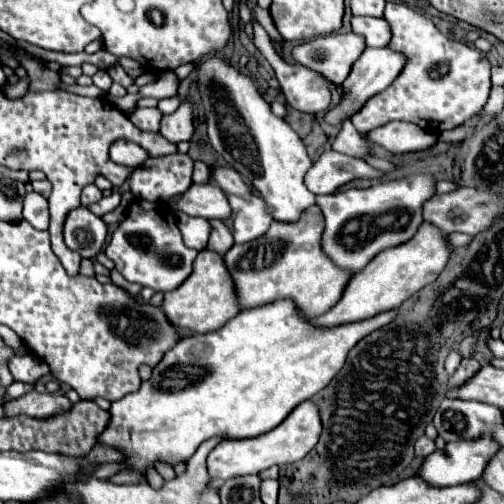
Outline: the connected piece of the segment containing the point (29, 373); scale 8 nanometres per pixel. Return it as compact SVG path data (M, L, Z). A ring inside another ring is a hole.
M33 354L14 356L9 360L8 365L15 381L35 383L42 376L50 373L48 366Z

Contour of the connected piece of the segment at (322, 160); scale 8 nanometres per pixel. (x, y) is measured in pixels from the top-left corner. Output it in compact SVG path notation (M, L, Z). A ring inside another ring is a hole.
M328 150L308 170L306 184L308 190L314 194L332 194L354 178L378 178L378 176L380 172L368 166L364 160Z

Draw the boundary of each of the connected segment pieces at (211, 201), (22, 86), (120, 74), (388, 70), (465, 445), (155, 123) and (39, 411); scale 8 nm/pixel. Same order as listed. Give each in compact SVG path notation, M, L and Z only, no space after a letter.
M214 182L206 186L192 184L180 198L170 202L170 208L174 212L184 212L188 216L202 216L206 220L212 218L224 220L224 216L228 216L230 212L226 194L220 188L216 188Z
M26 76L26 78L20 78L16 84L6 84L4 92L8 98L16 100L16 98L22 98L28 92L28 88L30 88L30 78Z
M114 64L114 66L110 66L110 68L106 68L106 72L110 74L110 78L114 80L114 82L118 82L118 84L122 84L124 88L128 88L130 84L132 84L132 78L124 72L124 68L120 66L120 64Z
M366 48L366 50L362 52L362 56L354 62L352 72L350 72L350 76L346 78L346 82L344 82L344 86L342 86L342 90L346 92L346 96L342 96L340 106L334 108L334 110L330 110L324 120L326 120L328 124L338 124L340 120L346 120L346 116L350 116L350 114L354 114L356 110L360 110L368 98L372 98L374 94L382 92L384 88L388 88L388 86L396 80L396 76L398 76L398 74L402 72L402 68L404 68L404 60L406 60L406 58L404 58L402 52L394 52L394 50L390 50L390 48Z
M484 434L474 440L460 440L460 442L448 442L442 450L432 452L426 462L420 468L420 476L428 480L428 484L436 486L448 486L448 484L464 484L468 480L478 480L486 468L486 464L492 460L492 456L500 450L500 444Z
M138 108L132 114L132 124L136 124L140 130L158 132L160 118L162 118L162 112L158 108Z
M30 390L26 392L24 396L4 404L4 410L6 410L6 416L20 416L20 414L26 414L26 416L52 416L52 412L64 412L64 408L68 408L70 400L56 392L56 394L50 394L50 392L38 392L38 390Z

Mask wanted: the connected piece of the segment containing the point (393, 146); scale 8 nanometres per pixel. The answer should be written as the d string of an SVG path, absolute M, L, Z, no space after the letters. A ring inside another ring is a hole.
M388 122L380 128L374 128L366 134L366 138L378 146L388 146L388 152L414 152L430 148L438 136L424 132L422 128L416 128L416 124L404 124L404 122Z

